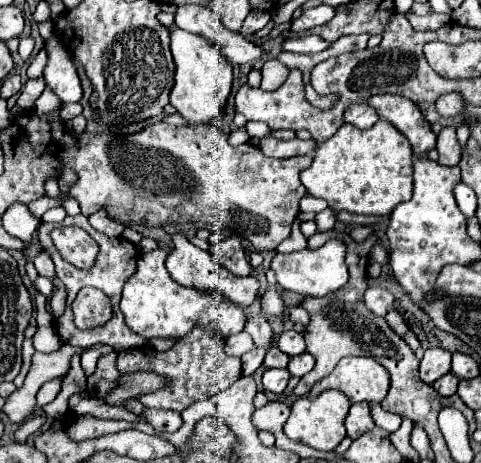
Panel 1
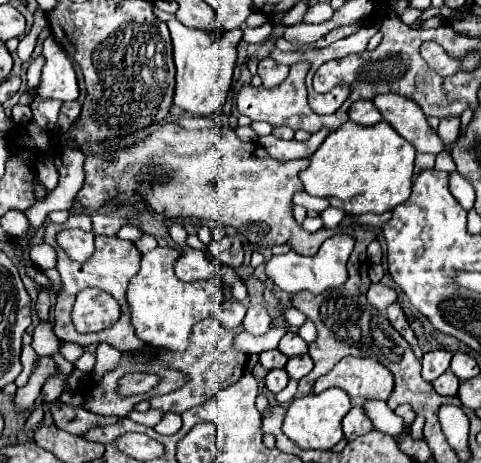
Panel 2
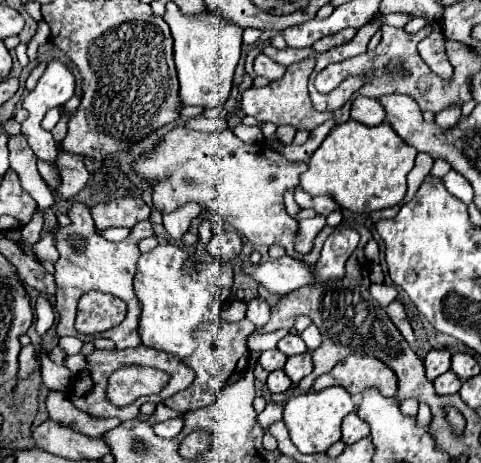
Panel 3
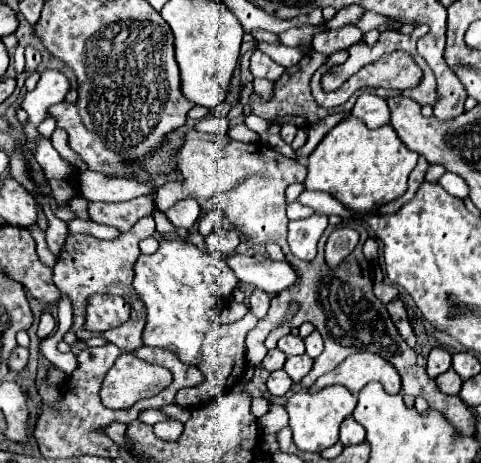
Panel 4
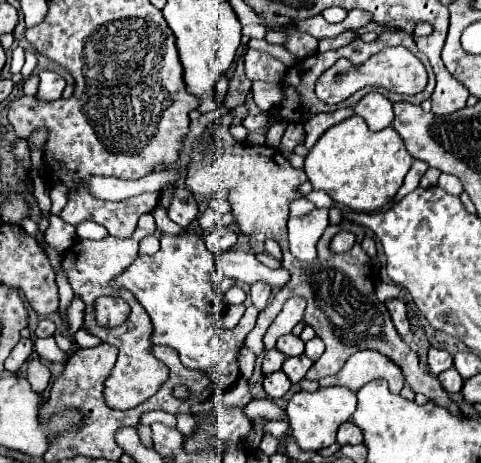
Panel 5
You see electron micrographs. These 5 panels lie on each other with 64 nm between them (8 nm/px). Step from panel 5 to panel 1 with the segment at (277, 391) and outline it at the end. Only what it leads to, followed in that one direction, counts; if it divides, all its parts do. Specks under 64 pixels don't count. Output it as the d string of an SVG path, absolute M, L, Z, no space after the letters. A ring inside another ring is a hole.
M280 368L280 370L266 370L264 376L262 376L262 386L264 390L268 392L274 392L274 394L282 394L288 386L288 380L290 380L290 372L286 368Z

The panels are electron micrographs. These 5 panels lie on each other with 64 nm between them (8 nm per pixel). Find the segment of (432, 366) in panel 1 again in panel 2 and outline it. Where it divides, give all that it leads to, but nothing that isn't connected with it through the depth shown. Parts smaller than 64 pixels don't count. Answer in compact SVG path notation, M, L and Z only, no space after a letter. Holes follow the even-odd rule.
M430 350L422 358L422 378L426 382L434 382L438 376L442 376L450 368L452 352L448 350Z

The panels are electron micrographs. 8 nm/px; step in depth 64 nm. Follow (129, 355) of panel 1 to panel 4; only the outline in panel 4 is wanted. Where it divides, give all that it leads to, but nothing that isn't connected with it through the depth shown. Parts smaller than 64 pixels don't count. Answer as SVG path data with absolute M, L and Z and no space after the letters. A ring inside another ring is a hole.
M248 312L242 320L234 322L234 324L220 324L216 326L214 330L206 332L204 336L204 342L202 342L202 362L200 362L200 372L204 374L204 382L194 386L194 388L186 388L186 390L180 390L176 394L176 400L174 404L180 406L180 408L200 408L208 402L212 402L214 398L218 398L220 394L228 392L232 386L236 386L242 378L244 378L244 372L246 372L246 346L244 346L244 340L246 340L246 334L256 326L256 318Z

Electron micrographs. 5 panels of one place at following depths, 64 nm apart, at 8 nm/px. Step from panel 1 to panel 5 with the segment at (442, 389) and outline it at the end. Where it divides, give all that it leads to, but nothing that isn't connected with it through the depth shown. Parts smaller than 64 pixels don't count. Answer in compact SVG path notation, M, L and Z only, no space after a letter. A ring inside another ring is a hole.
M454 368L444 370L444 372L438 376L438 382L442 384L442 388L444 388L448 394L460 392L460 390L462 390L462 384L464 384L462 376L460 376L460 374L458 374Z

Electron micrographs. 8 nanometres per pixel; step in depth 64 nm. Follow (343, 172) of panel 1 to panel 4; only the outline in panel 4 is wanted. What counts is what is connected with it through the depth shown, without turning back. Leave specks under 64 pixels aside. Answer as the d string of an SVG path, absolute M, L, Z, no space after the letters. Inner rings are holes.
M374 94L358 96L352 116L336 124L308 156L308 176L304 180L304 188L328 192L348 210L358 214L374 212L380 206L400 198L406 192L408 174L416 166L418 154L406 148L406 144L396 136L394 128L388 126L388 120L390 112L384 98Z

